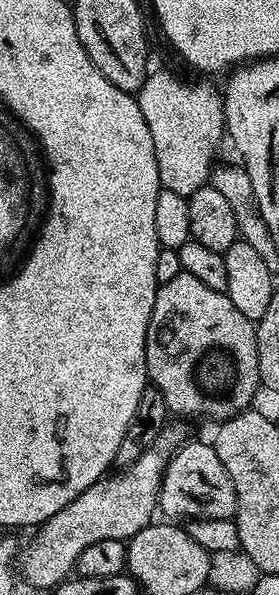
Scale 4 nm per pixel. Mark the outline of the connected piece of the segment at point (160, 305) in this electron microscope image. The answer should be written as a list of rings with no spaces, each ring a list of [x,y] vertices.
[[[182,271],[177,278],[155,289],[153,314],[147,331],[147,379],[161,390],[168,413],[204,416],[222,422],[252,407],[255,391],[260,391],[255,324],[228,298],[226,292],[209,290],[193,274]]]

